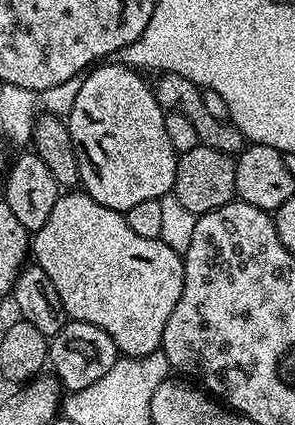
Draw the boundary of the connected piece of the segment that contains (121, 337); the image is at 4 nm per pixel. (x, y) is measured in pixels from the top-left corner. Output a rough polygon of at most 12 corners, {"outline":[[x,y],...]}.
{"outline":[[64,192],[31,235],[71,321],[161,349],[184,260]]}

